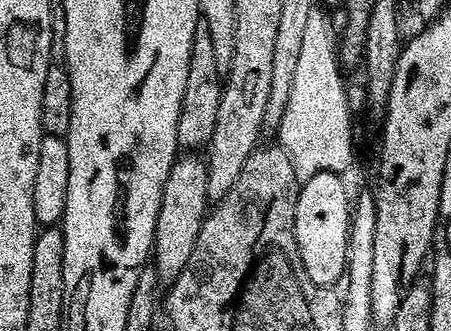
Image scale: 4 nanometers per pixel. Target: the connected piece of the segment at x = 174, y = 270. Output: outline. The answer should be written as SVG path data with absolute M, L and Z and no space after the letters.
M183 153L176 158L169 169L169 177L165 177L165 189L161 189L161 209L157 209L157 225L155 226L155 245L153 248L153 266L155 277L160 284L170 285L185 269L185 261L189 261L189 253L193 253L193 245L197 245L197 233L201 233L201 225L207 217L209 200L207 198L207 165L195 153Z

